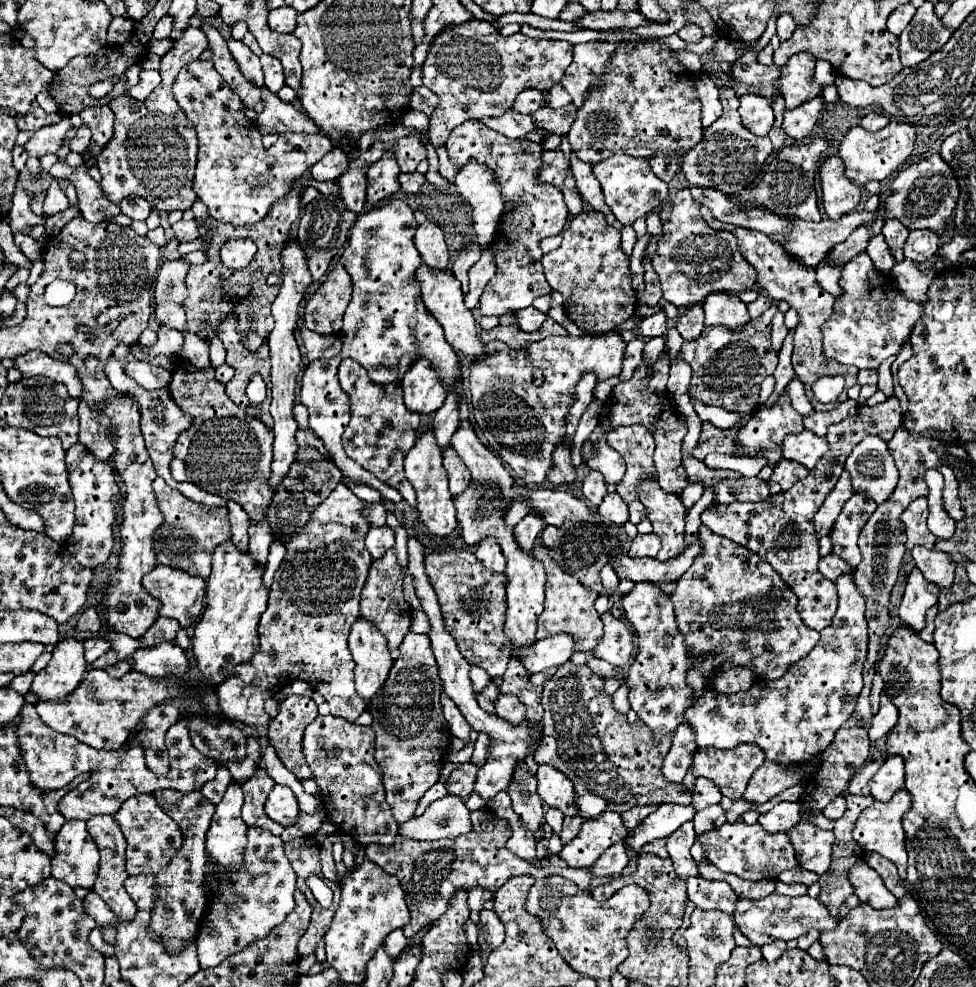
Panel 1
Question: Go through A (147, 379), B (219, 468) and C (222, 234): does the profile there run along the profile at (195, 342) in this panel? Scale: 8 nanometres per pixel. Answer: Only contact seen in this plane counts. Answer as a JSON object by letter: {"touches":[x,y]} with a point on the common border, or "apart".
{"A":"apart","B":{"touches":[189,359]},"C":{"touches":[196,335]}}

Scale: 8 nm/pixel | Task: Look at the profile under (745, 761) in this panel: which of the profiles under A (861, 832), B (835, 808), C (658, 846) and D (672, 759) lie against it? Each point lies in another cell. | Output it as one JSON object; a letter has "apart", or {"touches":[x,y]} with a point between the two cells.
{"A":"apart","B":"apart","C":"apart","D":{"touches":[693,755]}}

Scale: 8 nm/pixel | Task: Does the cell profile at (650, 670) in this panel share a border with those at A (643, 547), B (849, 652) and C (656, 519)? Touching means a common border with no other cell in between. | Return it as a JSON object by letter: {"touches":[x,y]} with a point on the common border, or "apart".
{"A":"apart","B":{"touches":[685,709]},"C":"apart"}

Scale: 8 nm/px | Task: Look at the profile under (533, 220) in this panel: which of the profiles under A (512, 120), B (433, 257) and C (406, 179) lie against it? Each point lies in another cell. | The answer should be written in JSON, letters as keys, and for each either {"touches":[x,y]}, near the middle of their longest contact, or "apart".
{"A":{"touches":[500,132]},"B":"apart","C":"apart"}

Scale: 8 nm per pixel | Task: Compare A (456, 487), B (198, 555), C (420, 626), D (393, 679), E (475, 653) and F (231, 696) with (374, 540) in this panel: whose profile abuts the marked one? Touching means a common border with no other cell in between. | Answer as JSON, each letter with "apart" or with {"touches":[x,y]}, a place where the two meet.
{"A":"apart","B":"apart","C":"apart","D":"apart","E":"apart","F":{"touches":[365,545]}}

